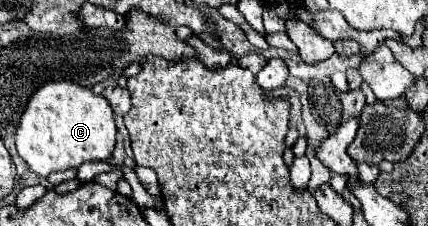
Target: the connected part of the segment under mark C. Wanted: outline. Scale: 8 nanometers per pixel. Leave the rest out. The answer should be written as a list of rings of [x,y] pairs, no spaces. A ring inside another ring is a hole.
[[[48,81],[36,89],[16,129],[18,155],[40,177],[80,167],[84,161],[108,161],[114,143],[116,125],[110,103],[88,87],[70,81]]]

